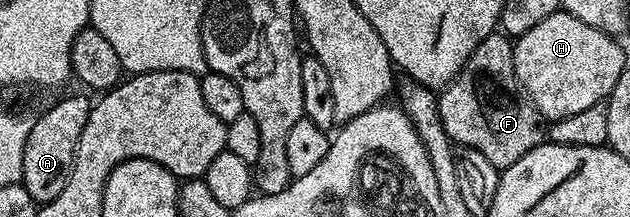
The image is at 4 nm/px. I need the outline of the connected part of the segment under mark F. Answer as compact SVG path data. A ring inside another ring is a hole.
M503 32L490 34L470 55L470 59L462 67L462 71L439 94L442 127L446 127L446 135L457 146L473 149L486 159L490 159L497 171L509 169L522 155L534 151L534 147L545 144L546 119L534 107L524 88L518 83L518 75L514 71L513 42Z

